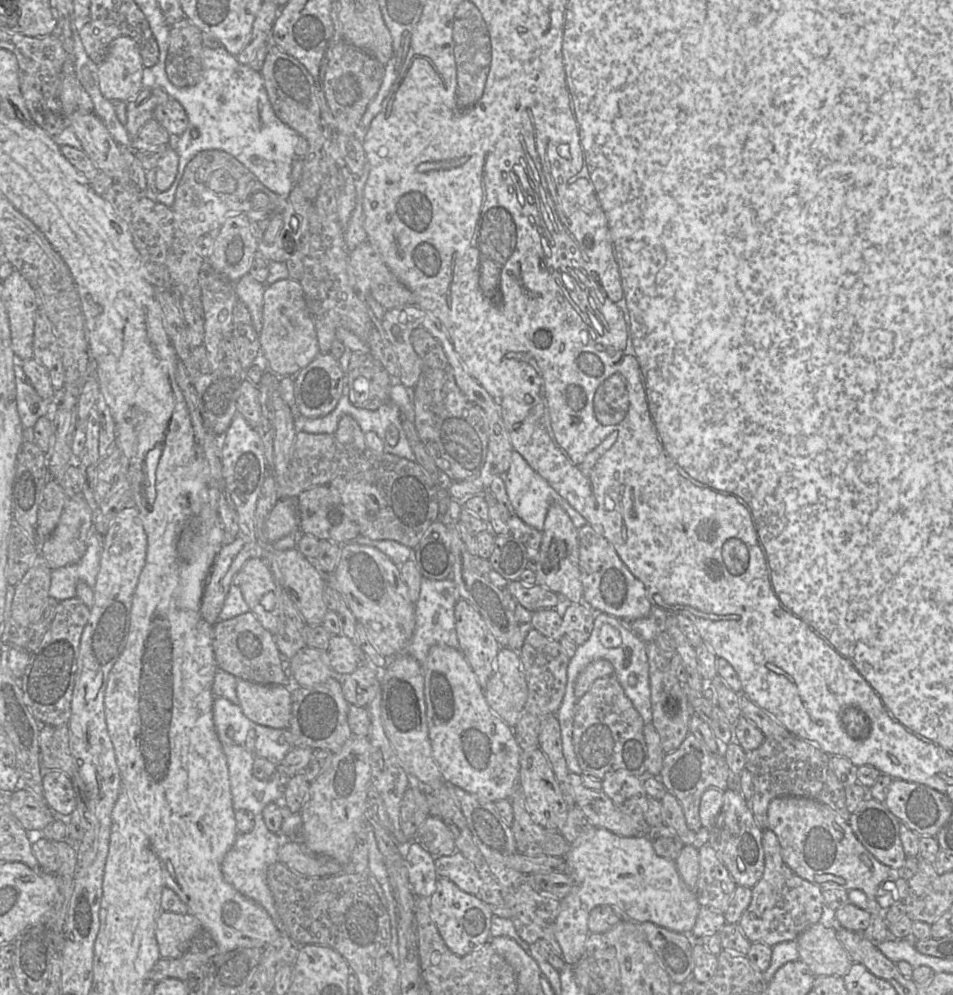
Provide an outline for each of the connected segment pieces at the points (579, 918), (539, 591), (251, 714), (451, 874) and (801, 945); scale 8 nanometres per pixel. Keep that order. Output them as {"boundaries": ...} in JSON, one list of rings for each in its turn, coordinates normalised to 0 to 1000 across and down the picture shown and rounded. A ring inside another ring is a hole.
{"boundaries":[[[[625,832],[597,848],[591,861],[593,864],[591,876],[598,881],[600,893],[588,905],[581,940],[589,951],[590,963],[596,970],[602,970],[609,965],[619,938],[618,919],[629,910],[639,910],[645,915],[651,915],[655,926],[684,927],[718,940],[726,939],[735,915],[733,906],[729,897],[716,884],[708,866],[690,860],[678,840],[651,841],[637,833]]],[[[547,583],[535,584],[532,593],[548,610],[557,615],[582,612],[588,607],[586,597],[565,586],[551,587]]],[[[250,682],[249,699],[254,716],[267,727],[289,733],[302,732],[306,714],[305,690]]],[[[483,856],[472,860],[456,861],[456,874],[461,882],[468,882],[477,887],[485,895],[499,899],[505,890],[506,882],[491,863]]],[[[851,930],[834,946],[839,965],[855,981],[886,982],[896,968],[874,931]]]]}

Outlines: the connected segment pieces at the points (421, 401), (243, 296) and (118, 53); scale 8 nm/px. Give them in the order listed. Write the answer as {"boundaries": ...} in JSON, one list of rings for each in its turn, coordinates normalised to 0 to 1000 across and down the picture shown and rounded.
{"boundaries":[[[[437,330],[431,345],[443,363],[439,384],[431,392],[437,433],[456,466],[474,483],[499,480],[511,461],[512,430],[507,412],[481,389],[464,347],[449,333]]],[[[257,276],[246,284],[250,299],[258,307],[270,335],[276,329],[276,298],[278,284],[271,283],[262,276]]],[[[133,36],[120,39],[113,49],[110,59],[103,65],[103,86],[110,98],[114,102],[134,103],[142,98],[150,89],[149,77],[151,65],[143,42]]]]}

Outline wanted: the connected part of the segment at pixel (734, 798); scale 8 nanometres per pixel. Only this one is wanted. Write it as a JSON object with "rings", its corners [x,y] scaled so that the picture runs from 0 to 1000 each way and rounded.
{"rings":[[[765,792],[760,795],[757,814],[744,833],[743,848],[773,889],[790,892],[800,882],[803,872],[800,839],[801,834],[794,829],[784,805],[775,794]]]}

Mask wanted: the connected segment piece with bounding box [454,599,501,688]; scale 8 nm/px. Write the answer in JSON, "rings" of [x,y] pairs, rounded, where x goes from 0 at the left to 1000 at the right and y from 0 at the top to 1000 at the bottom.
{"rings":[[[487,602],[478,605],[476,617],[481,651],[508,691],[517,676],[526,648],[512,632],[504,616]]]}

